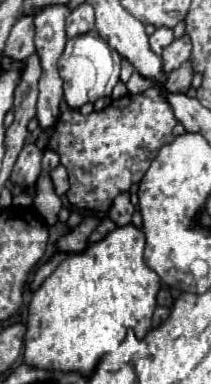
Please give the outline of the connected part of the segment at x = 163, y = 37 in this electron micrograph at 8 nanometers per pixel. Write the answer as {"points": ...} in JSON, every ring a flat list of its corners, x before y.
{"points":[[156,28,156,32,150,36,150,48,152,52,156,54,162,54,162,50,172,44,174,36,172,36,172,30,170,28]]}

